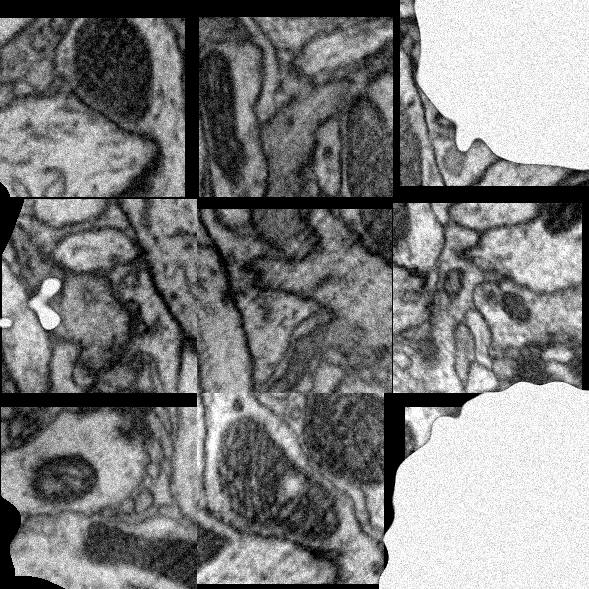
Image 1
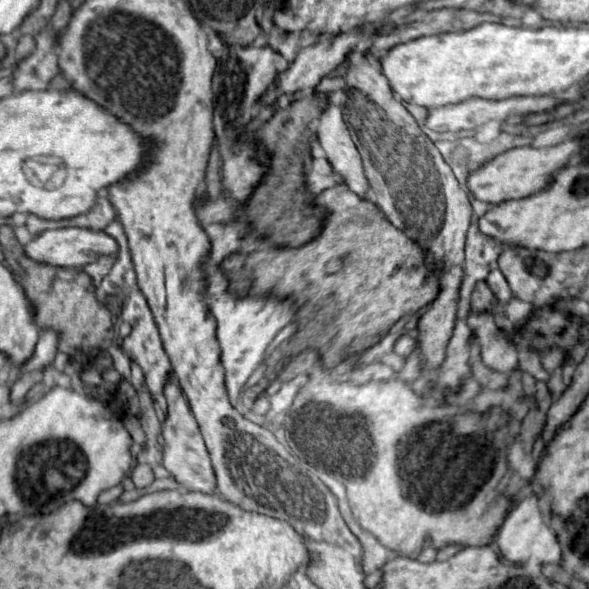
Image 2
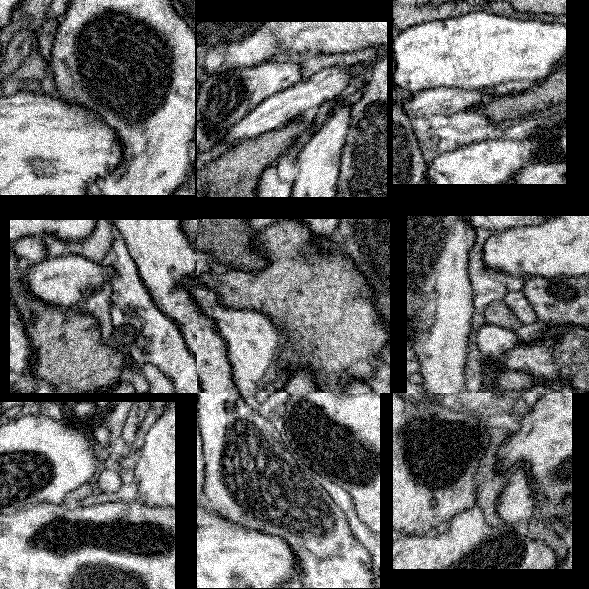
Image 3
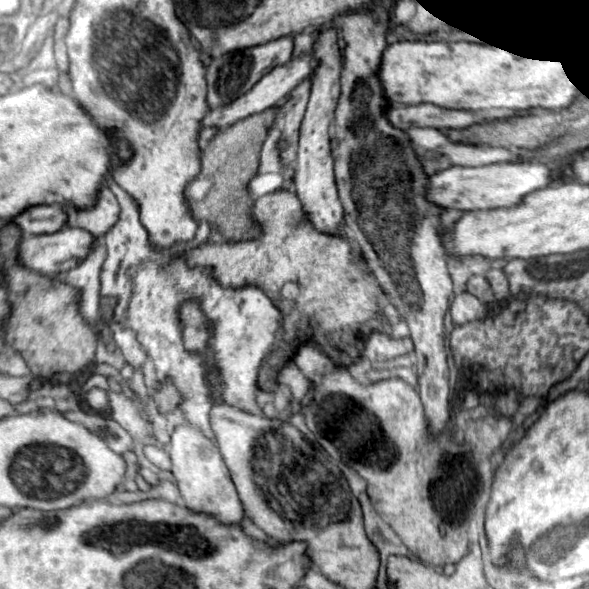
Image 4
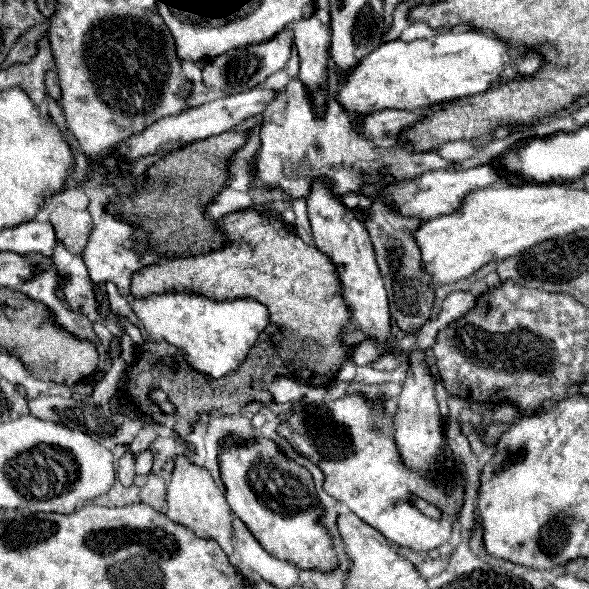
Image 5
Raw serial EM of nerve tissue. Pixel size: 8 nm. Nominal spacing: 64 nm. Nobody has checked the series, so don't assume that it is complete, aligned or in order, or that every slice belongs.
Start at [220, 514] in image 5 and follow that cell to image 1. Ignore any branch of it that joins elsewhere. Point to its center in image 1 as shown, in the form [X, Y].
[193, 459]

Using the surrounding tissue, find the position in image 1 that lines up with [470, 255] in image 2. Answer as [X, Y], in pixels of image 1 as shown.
[443, 286]

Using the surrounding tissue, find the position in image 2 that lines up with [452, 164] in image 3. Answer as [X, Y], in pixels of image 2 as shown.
[475, 177]

